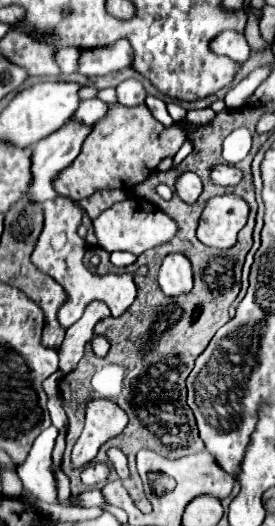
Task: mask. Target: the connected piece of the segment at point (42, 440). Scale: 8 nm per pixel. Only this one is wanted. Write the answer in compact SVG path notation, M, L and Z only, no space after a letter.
M50 426L34 440L32 450L26 456L24 464L18 466L18 476L24 488L40 502L60 504L60 506L80 506L72 498L66 498L66 500L58 498L56 478L52 472L52 448L54 448L56 436L58 436L58 430Z

